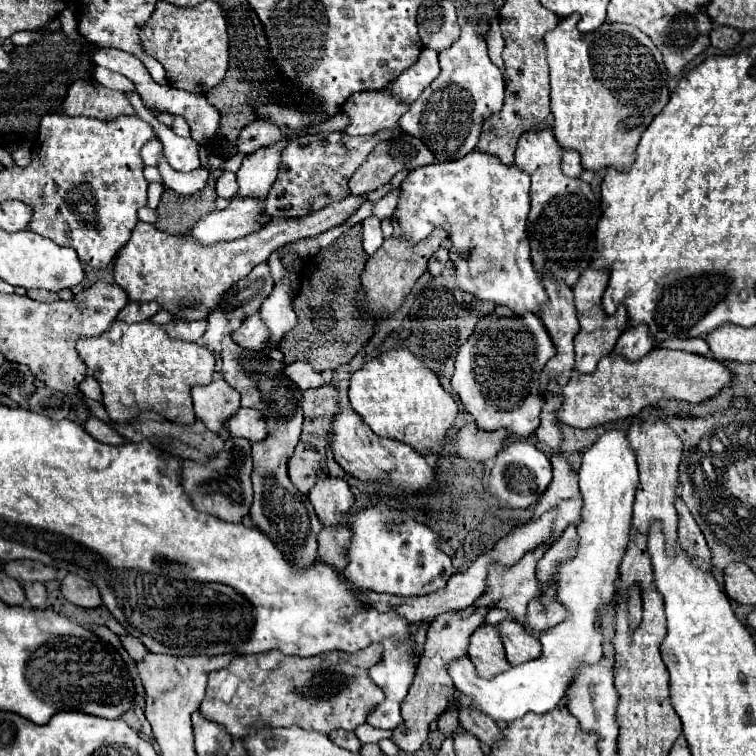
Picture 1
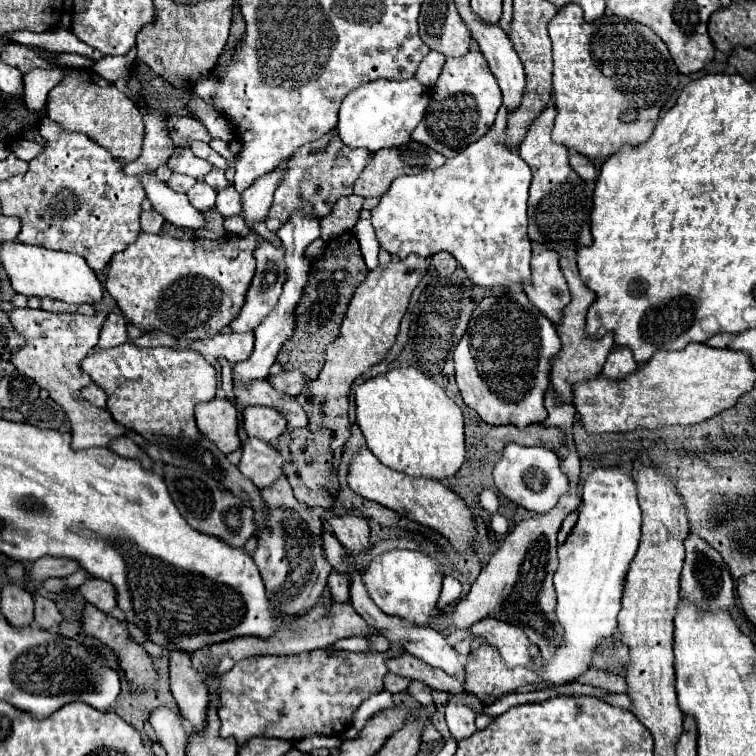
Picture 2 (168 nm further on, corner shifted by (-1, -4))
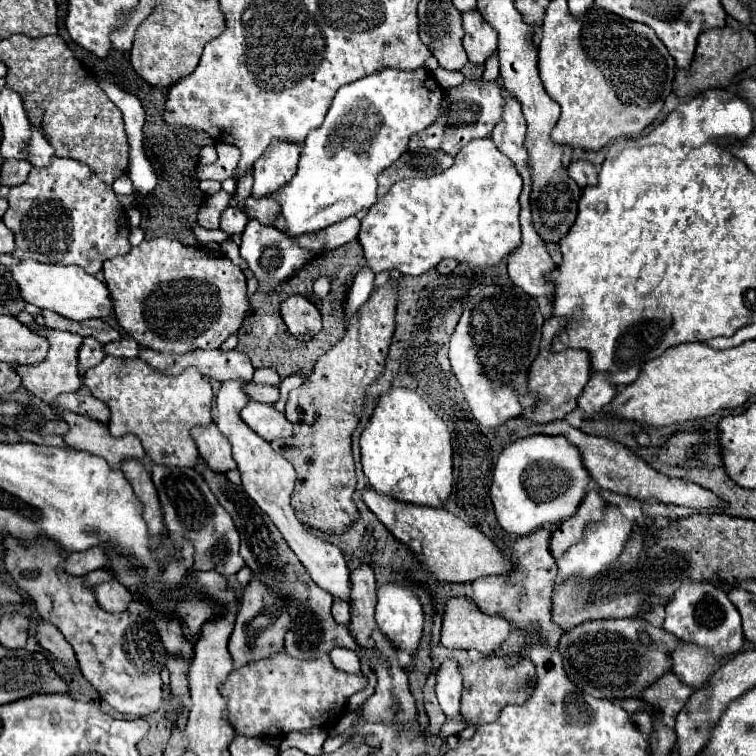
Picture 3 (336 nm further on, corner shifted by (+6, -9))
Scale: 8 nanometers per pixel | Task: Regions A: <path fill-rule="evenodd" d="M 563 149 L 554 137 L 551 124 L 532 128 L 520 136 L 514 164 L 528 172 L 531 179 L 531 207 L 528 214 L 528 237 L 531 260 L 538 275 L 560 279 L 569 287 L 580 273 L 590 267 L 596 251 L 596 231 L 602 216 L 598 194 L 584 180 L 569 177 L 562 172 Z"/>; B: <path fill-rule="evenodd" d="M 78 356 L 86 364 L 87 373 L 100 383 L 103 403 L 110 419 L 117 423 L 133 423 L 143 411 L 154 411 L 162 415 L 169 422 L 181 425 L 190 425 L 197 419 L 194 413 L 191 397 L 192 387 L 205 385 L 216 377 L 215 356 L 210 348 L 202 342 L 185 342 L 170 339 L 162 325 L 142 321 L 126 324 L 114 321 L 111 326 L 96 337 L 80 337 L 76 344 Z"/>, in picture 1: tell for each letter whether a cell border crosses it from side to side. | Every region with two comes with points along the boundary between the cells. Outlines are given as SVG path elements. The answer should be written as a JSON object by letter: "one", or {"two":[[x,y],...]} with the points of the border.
{"A":"one","B":"one"}

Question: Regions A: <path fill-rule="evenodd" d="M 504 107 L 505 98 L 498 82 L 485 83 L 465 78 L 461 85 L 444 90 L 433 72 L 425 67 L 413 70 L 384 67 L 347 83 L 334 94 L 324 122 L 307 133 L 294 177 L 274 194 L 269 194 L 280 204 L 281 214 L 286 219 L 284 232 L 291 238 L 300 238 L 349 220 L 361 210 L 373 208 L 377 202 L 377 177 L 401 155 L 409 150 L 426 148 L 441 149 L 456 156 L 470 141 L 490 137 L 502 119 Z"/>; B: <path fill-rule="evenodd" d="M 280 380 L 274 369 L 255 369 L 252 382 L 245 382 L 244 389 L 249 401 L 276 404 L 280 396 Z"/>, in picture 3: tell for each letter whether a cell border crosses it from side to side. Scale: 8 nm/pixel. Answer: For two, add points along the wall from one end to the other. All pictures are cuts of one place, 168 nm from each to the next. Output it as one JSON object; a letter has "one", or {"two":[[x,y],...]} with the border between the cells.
{"A":{"two":[[445,90],[436,120],[417,132],[409,140],[409,149]]},"B":{"two":[[252,382],[272,384],[279,387]]}}

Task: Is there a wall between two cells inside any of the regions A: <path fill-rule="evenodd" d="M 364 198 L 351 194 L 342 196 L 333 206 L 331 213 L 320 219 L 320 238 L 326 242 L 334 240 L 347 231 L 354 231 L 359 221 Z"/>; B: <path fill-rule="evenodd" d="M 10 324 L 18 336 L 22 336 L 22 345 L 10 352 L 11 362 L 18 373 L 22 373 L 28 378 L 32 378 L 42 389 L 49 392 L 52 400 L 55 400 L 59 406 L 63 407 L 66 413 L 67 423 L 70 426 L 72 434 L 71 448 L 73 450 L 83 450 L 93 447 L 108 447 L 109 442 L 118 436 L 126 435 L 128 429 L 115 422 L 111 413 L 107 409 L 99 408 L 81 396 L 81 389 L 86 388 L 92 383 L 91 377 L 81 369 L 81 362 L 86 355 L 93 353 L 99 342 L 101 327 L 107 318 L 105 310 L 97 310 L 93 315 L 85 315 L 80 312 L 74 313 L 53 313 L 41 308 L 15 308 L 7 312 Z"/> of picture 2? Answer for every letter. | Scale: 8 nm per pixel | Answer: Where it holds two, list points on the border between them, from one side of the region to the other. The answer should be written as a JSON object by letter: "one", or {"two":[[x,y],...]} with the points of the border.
{"A":"one","B":"one"}

